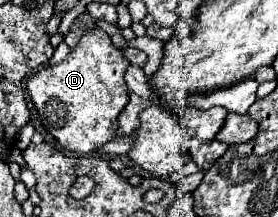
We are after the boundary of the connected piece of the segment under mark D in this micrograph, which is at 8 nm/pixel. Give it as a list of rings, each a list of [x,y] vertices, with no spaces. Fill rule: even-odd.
[[[93,28],[81,36],[81,42],[63,62],[45,66],[31,76],[27,80],[27,92],[37,106],[45,128],[63,148],[73,152],[93,152],[117,134],[117,118],[129,100],[123,78],[127,68],[129,62],[123,52],[111,44],[111,38],[101,28]]]

